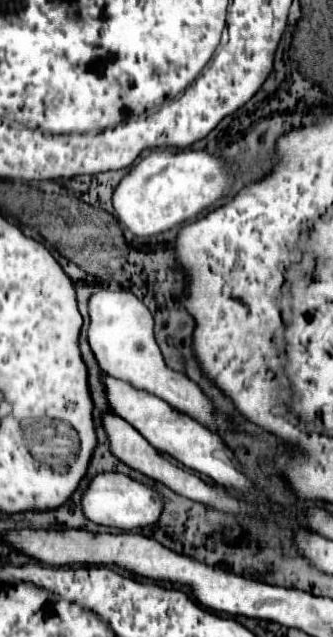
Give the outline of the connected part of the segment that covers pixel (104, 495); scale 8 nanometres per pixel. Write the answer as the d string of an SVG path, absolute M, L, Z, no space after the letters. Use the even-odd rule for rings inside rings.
M105 471L91 477L89 485L83 491L81 507L89 521L97 525L107 525L107 527L129 531L129 529L137 529L145 525L155 525L165 509L165 501L153 487L145 485L143 481L137 481L125 473Z

